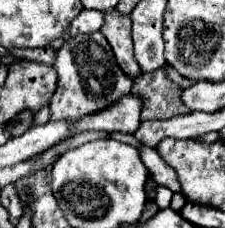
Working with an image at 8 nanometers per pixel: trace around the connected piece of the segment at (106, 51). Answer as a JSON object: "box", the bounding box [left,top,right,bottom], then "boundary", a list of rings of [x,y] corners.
{"box":[50,31,132,121],"boundary":[[[100,31],[68,39],[58,51],[54,67],[58,71],[58,89],[50,101],[50,121],[78,121],[86,113],[96,113],[124,97],[132,89],[130,77],[118,67],[112,47]]]}

